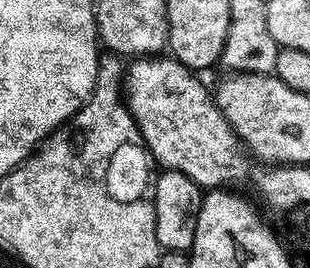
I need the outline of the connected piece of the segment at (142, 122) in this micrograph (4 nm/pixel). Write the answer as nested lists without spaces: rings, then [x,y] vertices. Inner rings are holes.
[[[150,54],[134,59],[130,64],[133,65],[130,68],[128,65],[123,76],[123,99],[154,161],[162,169],[187,174],[187,178],[205,190],[232,185],[229,183],[236,178],[241,168],[243,148],[227,118],[217,108],[214,93],[210,89],[208,92],[204,82],[197,77],[200,75],[165,54]]]

